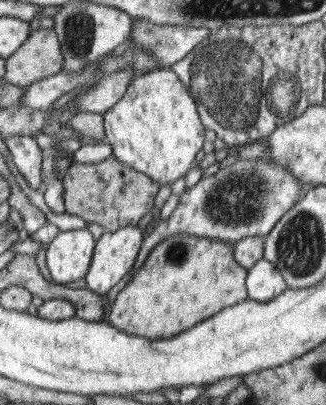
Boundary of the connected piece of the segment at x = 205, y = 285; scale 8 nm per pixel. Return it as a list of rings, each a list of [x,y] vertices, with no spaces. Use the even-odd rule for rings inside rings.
[[[187,233],[163,239],[117,294],[107,322],[131,335],[166,339],[193,328],[225,307],[244,301],[248,298],[248,270],[235,261],[233,250],[231,242]]]

